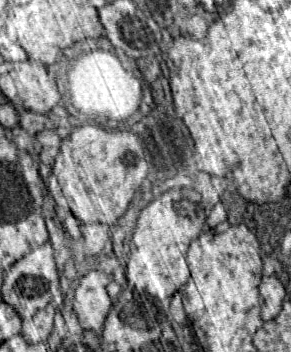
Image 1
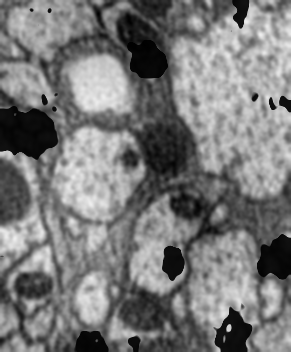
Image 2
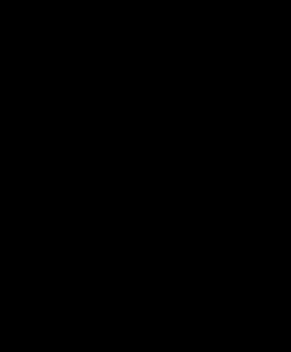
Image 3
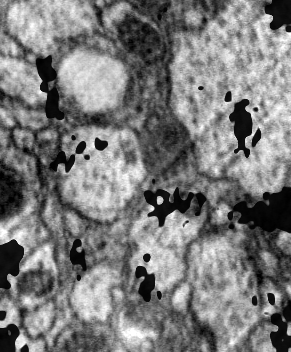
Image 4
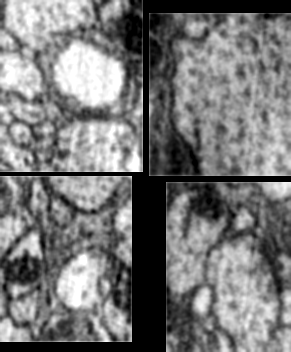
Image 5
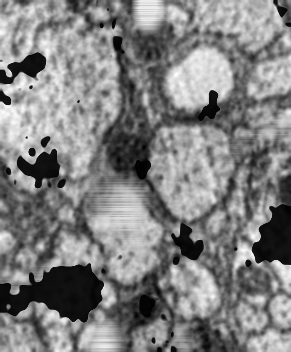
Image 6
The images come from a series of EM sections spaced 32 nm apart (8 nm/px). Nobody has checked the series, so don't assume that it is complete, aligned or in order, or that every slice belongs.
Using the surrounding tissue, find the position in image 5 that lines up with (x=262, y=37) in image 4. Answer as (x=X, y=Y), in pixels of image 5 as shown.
(x=265, y=50)

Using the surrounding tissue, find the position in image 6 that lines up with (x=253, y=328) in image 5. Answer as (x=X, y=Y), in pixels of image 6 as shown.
(x=57, y=323)

